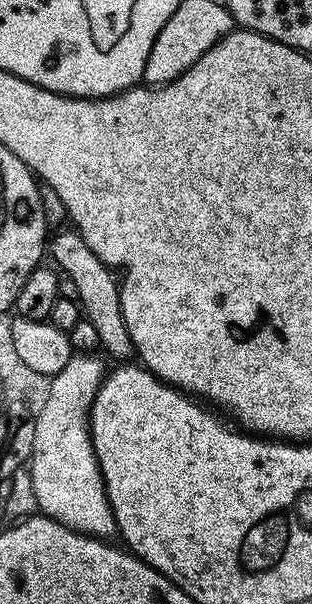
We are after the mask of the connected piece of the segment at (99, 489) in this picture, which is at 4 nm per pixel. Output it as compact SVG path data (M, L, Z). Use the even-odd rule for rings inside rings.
M74 354L59 374L49 381L47 402L33 419L35 443L28 469L33 475L40 514L80 535L108 540L118 534L117 522L105 492L105 478L93 448L89 412L107 374L106 360L100 354Z

